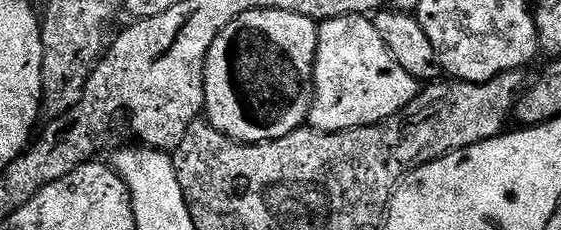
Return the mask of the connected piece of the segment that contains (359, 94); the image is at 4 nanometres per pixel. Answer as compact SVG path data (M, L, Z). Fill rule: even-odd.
M369 16L334 17L319 24L319 29L314 94L308 114L308 123L315 130L345 131L381 123L414 101L418 80L394 61Z

